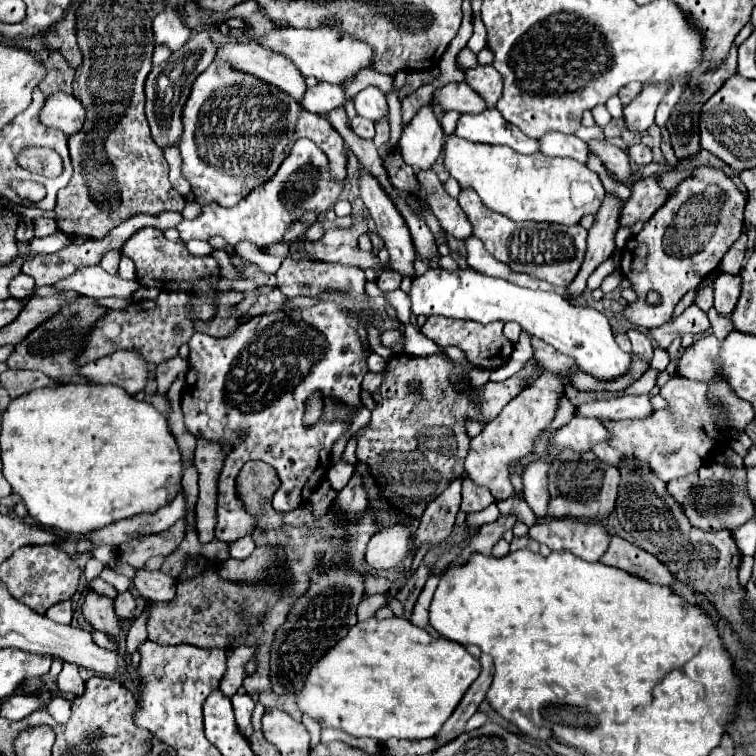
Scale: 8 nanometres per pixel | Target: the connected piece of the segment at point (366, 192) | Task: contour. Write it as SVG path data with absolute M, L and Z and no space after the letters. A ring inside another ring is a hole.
M362 170L362 176L360 176L360 198L364 200L374 224L376 224L376 232L380 234L380 238L384 240L386 244L386 250L390 254L390 262L388 266L398 272L400 276L408 276L408 278L414 278L416 272L414 272L414 262L416 262L416 250L414 250L414 244L410 240L410 232L406 228L406 222L402 220L400 212L394 208L394 202L388 198L388 194L380 188L380 184L376 182L376 178L372 178L368 172Z

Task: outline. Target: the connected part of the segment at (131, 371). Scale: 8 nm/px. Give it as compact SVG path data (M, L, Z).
M118 350L82 366L82 376L86 376L88 384L116 384L134 396L146 386L146 368L148 364L138 352Z

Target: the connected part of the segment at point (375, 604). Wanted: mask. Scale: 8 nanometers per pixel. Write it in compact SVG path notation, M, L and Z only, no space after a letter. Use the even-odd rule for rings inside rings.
M374 594L374 596L366 596L360 606L358 606L358 620L368 620L374 616L374 612L378 608L386 606L386 598L382 594Z

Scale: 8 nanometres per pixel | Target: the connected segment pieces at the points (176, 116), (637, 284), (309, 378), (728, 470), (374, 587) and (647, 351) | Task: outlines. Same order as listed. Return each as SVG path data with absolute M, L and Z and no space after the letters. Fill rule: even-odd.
M192 32L190 40L178 50L172 52L172 56L162 62L160 66L154 66L152 72L148 74L146 80L146 116L150 122L150 130L152 130L152 140L160 146L178 146L178 140L182 136L182 104L186 104L188 96L190 96L190 88L192 82L196 80L196 76L200 76L210 62L214 60L214 52L216 52L216 44L210 40L210 36L206 36L206 32Z
M700 166L694 170L694 178L680 182L666 204L622 250L620 272L630 280L632 290L638 296L636 302L624 308L624 318L632 326L642 328L656 328L668 322L680 298L718 268L722 256L742 234L744 206L744 194L716 168ZM650 290L656 290L662 296L658 306L646 304L644 298Z
M320 302L312 310L294 310L288 314L288 322L280 322L276 314L264 314L256 316L252 322L250 332L242 330L240 334L230 334L224 340L218 340L207 334L195 332L188 342L190 356L188 356L188 372L186 372L186 394L182 396L182 410L184 410L184 422L186 428L198 436L202 434L208 440L222 440L232 442L238 438L238 430L248 430L248 438L240 442L226 458L226 464L218 478L218 526L216 526L216 538L224 540L226 544L236 542L238 538L252 534L256 528L256 518L252 518L242 500L236 494L236 478L242 466L248 460L262 460L272 464L272 468L280 474L280 488L273 496L272 507L279 513L287 513L300 504L306 502L308 494L314 490L312 474L316 470L316 486L324 480L328 466L330 466L330 450L334 442L350 428L348 422L330 422L318 420L318 424L304 428L302 416L304 416L304 402L306 398L322 390L324 396L334 394L354 410L360 408L360 382L366 368L366 358L370 356L368 346L368 334L362 322L358 322L352 316L346 316L338 310L334 302Z
M726 462L704 464L694 474L668 482L668 490L674 496L674 500L682 504L690 522L696 528L702 528L708 532L720 530L720 528L736 530L754 514L754 506L746 488L746 468L732 468Z
M366 576L366 578L364 578L366 592L388 592L390 584L392 584L392 582L386 580L386 578L374 578L374 576Z
M630 330L628 338L632 342L632 352L638 354L642 360L650 362L652 360L652 342L650 342L650 338L646 334L638 332L638 330Z

